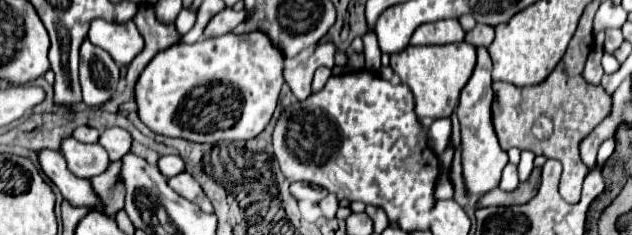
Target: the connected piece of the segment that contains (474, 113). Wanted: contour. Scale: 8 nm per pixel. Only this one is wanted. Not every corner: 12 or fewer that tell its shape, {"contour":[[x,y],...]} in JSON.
{"contour":[[491,57],[461,91],[463,181],[485,195],[509,163],[491,127]]}

